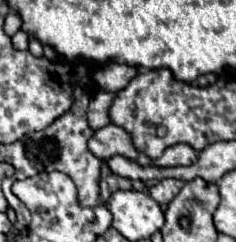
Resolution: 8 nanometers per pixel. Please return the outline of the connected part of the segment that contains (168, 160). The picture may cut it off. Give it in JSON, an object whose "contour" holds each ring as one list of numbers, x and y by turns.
{"contour":[[177,144,167,148,161,158,151,160,151,164,153,166,187,166,187,164,193,164,195,160,197,160,197,152,191,146]]}

